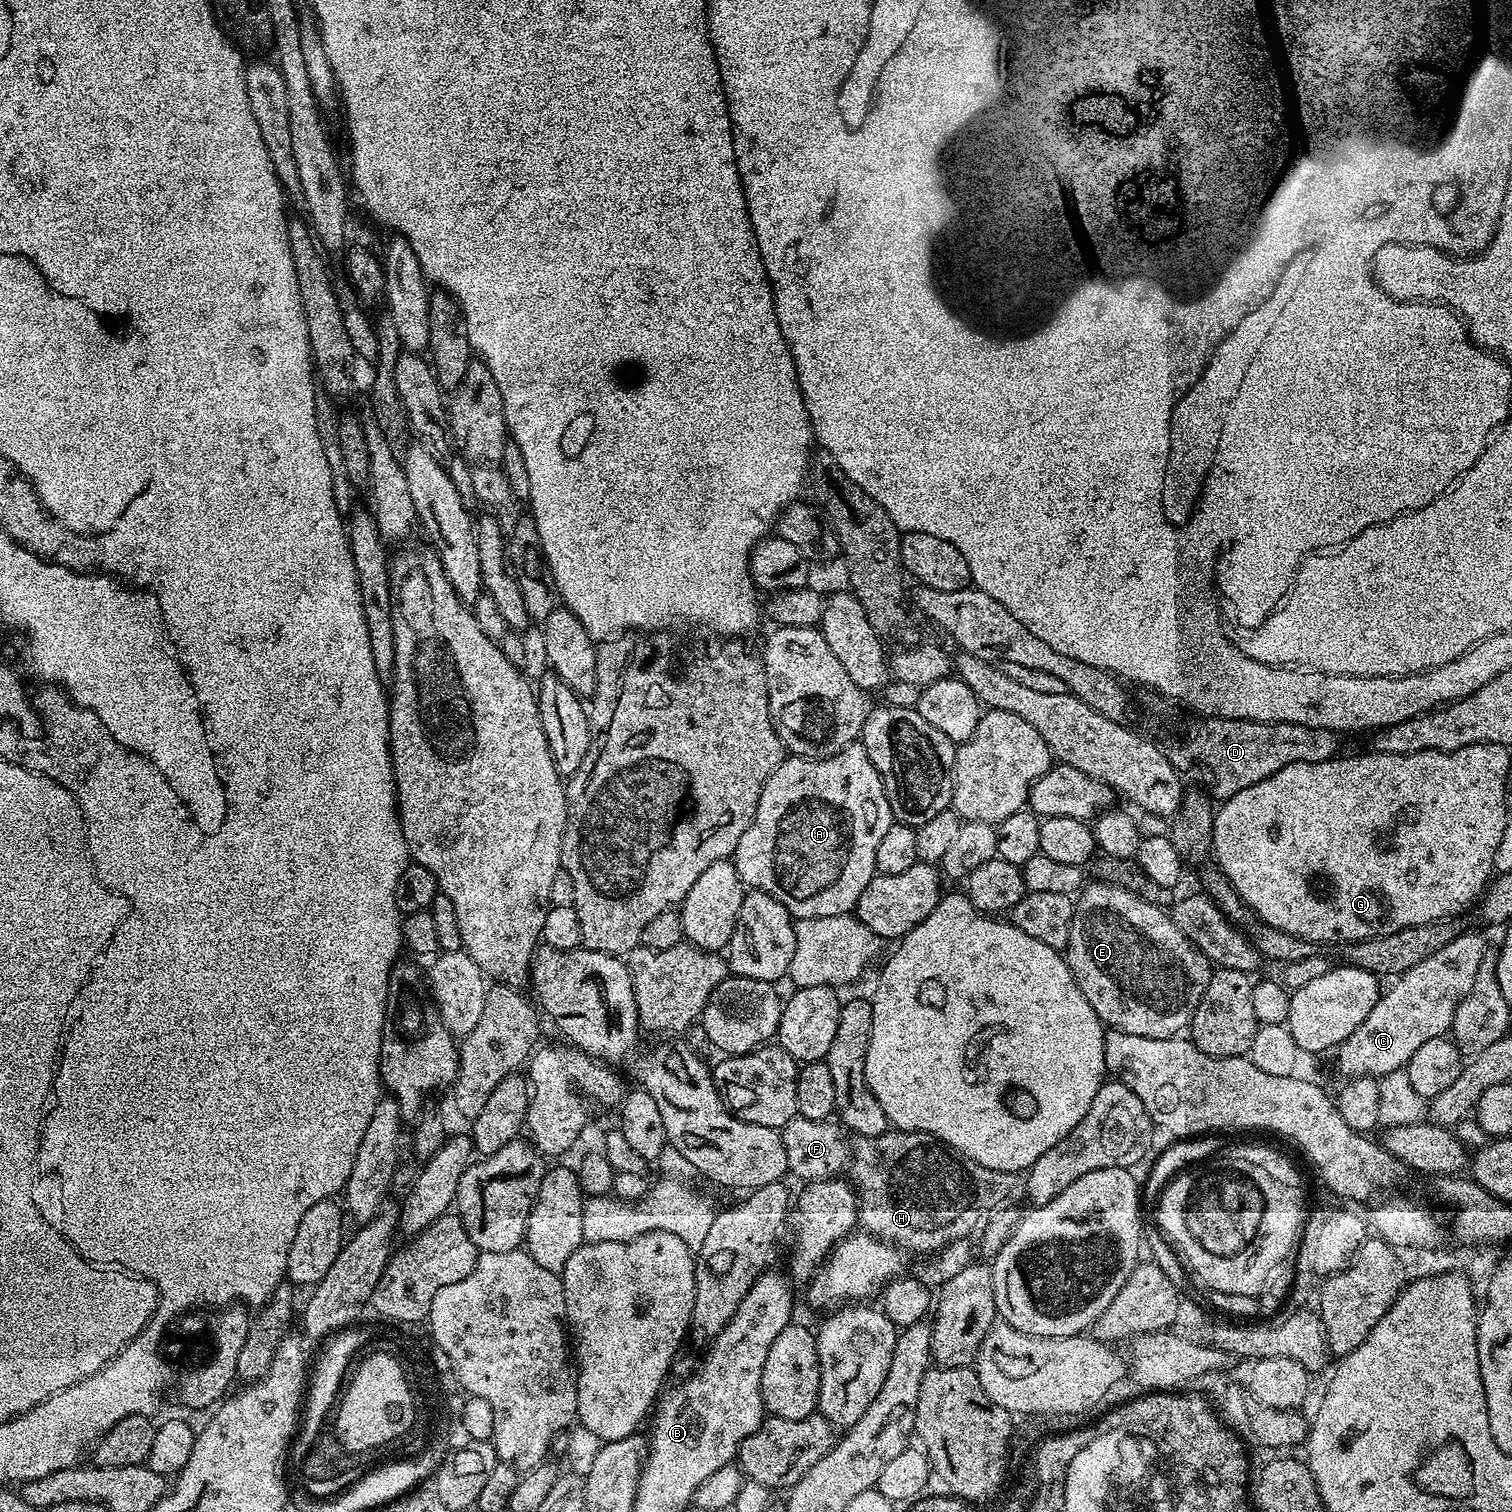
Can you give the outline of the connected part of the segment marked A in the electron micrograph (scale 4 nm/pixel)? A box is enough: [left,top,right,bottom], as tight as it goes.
[734,742,893,919]

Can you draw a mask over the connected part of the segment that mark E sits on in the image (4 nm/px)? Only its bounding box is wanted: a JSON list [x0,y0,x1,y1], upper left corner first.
[1066,883,1214,1040]

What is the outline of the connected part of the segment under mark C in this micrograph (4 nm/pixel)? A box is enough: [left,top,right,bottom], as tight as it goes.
[1335,930,1486,1078]

